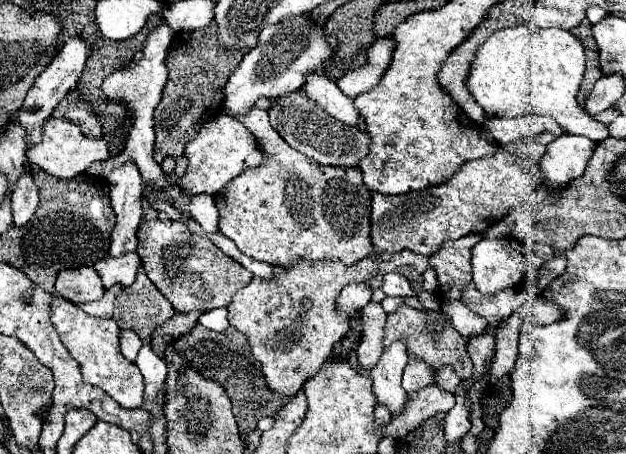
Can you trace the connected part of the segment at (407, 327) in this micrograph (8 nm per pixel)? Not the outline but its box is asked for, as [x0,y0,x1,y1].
[382,306,474,380]

